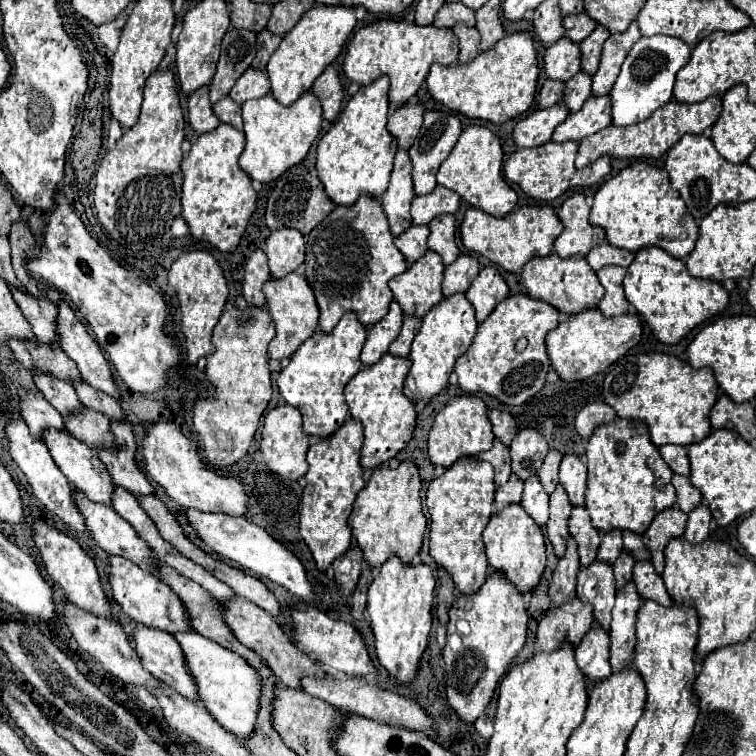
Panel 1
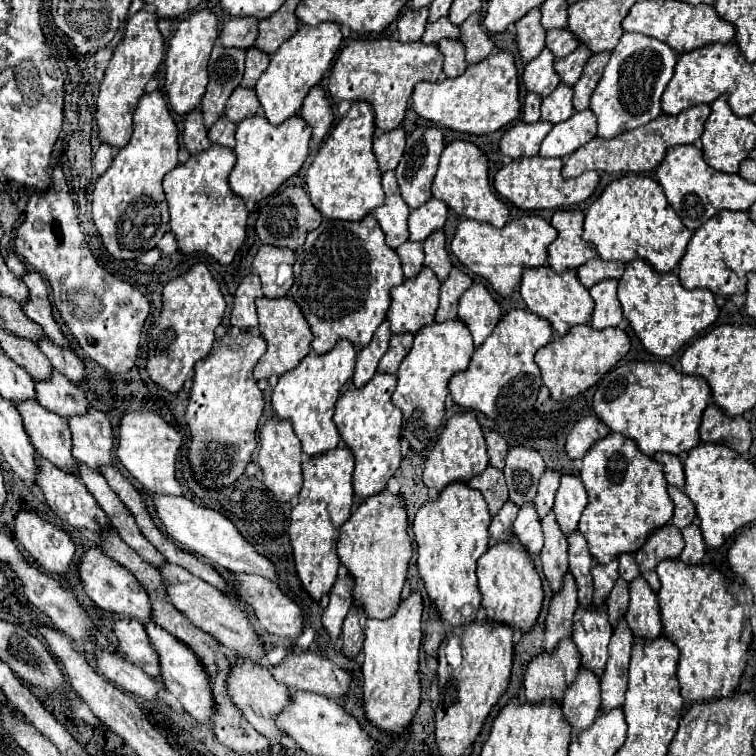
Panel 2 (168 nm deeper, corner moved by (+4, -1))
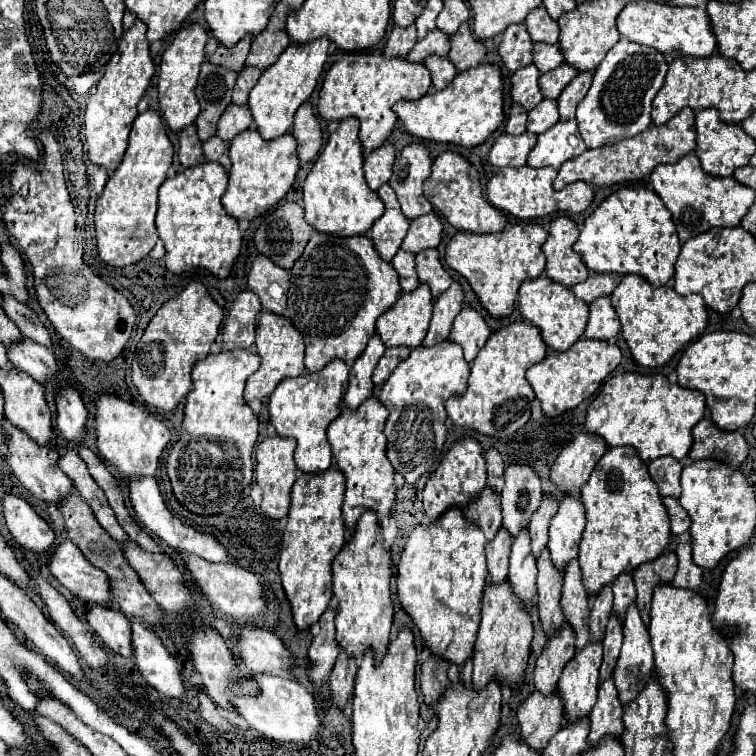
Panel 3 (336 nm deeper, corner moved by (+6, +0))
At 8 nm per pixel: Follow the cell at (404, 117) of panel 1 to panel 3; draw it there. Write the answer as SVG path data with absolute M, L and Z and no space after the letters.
M385 144L377 150L373 150L369 156L365 156L365 180L371 190L379 190L389 178L395 162L395 148L391 144Z

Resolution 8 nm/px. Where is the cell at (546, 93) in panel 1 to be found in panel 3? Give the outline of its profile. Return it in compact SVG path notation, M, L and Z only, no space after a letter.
M513 104L505 122L505 132L519 136L525 132L525 126L527 126L527 110L521 110L521 106Z

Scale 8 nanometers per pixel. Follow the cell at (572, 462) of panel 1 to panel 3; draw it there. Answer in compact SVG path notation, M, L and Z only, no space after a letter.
M563 498L549 528L549 552L555 568L565 572L567 564L579 556L579 542L585 528L585 510L579 498Z

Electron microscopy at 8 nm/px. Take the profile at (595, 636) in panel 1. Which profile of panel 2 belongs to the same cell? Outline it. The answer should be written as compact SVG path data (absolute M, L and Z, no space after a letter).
M581 665L575 681L563 695L563 713L571 725L573 737L593 723L599 707L599 677Z

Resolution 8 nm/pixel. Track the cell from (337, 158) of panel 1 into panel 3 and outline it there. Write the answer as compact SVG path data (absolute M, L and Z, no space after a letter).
M351 118L341 120L339 128L329 136L327 146L315 160L305 184L303 184L305 220L319 232L351 238L363 236L371 230L375 220L383 214L383 202L377 192L369 190L363 176L363 152L357 134L357 122Z

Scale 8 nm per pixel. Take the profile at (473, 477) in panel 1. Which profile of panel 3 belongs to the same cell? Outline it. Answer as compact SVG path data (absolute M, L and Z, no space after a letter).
M451 508L427 530L417 526L411 532L397 566L399 606L419 628L427 650L455 666L463 666L475 648L481 596L489 574L485 544L485 534L477 526L465 526L463 512Z

